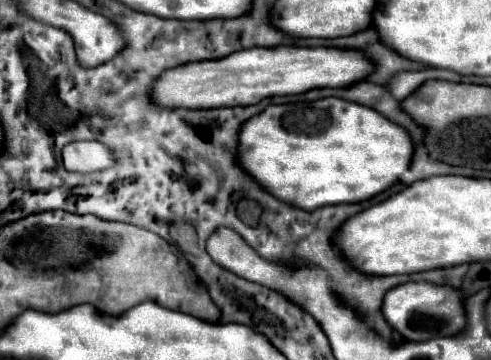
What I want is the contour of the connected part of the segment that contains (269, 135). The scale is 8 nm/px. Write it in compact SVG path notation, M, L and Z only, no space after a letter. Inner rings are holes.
M325 97L313 103L269 105L261 115L251 117L243 125L239 141L239 165L247 169L247 173L251 173L271 195L301 209L367 201L395 185L409 169L415 153L413 139L401 125L371 107L339 97Z

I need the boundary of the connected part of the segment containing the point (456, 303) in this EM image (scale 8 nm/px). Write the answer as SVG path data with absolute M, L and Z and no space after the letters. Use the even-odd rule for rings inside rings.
M409 281L391 289L383 299L383 315L409 341L449 337L467 327L463 293L449 285L435 285L431 281Z

